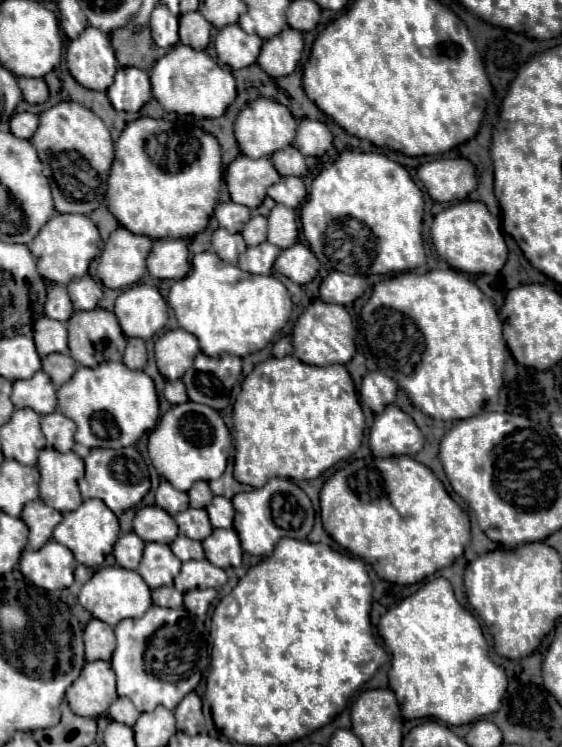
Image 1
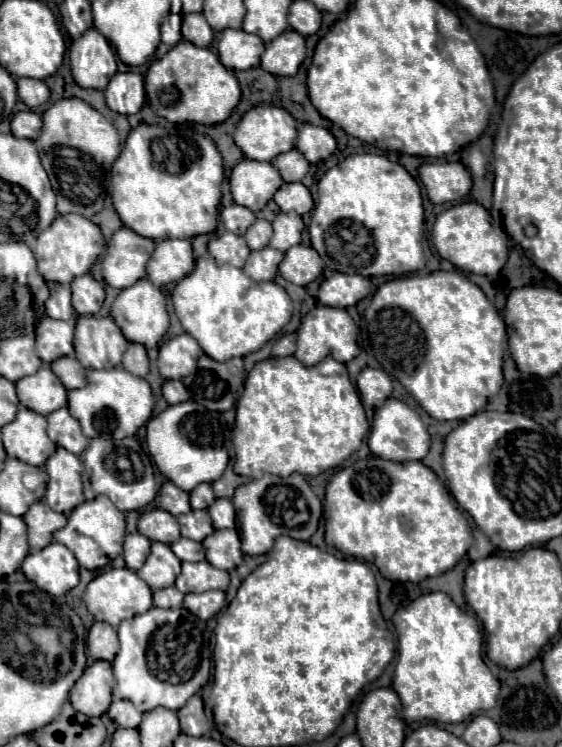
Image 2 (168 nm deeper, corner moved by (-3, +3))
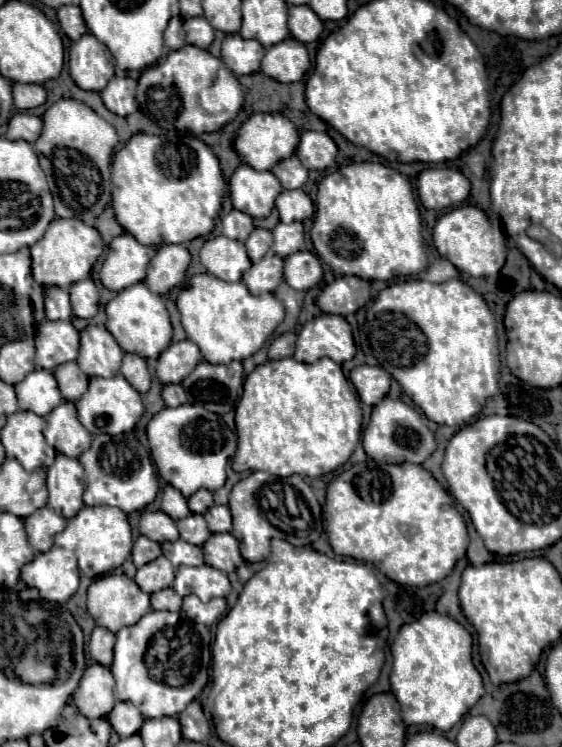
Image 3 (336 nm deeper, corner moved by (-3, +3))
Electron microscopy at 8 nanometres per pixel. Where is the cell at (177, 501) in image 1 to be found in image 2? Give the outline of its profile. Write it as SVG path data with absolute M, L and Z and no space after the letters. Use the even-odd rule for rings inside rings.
M165 481L161 491L159 491L159 503L165 511L169 511L171 515L181 515L181 513L189 513L191 505L189 505L189 493L181 491L177 485L173 485L171 481Z

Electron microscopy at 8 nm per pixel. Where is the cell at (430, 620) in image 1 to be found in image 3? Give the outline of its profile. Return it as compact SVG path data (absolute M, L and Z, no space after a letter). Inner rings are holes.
M437 611L425 613L411 625L403 625L391 645L393 671L389 677L391 693L401 705L406 726L425 725L449 731L485 695L481 675L471 661L471 635L457 621Z

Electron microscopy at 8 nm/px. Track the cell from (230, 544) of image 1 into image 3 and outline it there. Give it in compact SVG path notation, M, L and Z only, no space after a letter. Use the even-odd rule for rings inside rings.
M231 533L211 535L203 545L203 553L205 553L205 563L223 573L231 573L245 563L239 553L239 543Z

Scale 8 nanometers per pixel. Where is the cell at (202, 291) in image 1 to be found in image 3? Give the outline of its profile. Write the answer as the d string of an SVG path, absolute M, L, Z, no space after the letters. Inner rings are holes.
M209 273L191 277L189 285L177 297L177 309L187 337L201 347L209 363L231 363L251 357L265 345L285 317L285 309L275 295L255 297L241 281L227 283Z

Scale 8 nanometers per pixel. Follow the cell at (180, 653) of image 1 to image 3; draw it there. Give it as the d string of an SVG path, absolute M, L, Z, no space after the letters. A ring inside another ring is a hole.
M149 611L135 625L123 627L117 633L115 659L111 665L117 681L117 699L131 701L135 707L139 707L145 719L179 715L193 699L199 697L209 679L211 653L209 641L203 635L207 633L185 615L175 615L169 611Z

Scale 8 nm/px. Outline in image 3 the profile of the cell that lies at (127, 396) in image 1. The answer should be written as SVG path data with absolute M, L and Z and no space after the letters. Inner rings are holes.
M115 375L111 379L91 377L87 393L75 403L75 407L77 407L77 413L79 413L81 425L91 435L101 435L101 433L119 435L119 433L127 433L127 431L131 431L137 425L137 421L143 415L141 395L125 381L123 375Z

